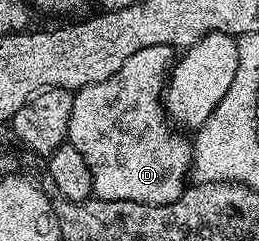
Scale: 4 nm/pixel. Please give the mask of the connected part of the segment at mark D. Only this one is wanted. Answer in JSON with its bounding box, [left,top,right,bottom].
[67,45,193,205]

